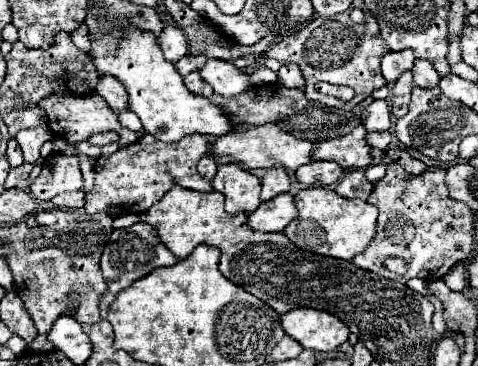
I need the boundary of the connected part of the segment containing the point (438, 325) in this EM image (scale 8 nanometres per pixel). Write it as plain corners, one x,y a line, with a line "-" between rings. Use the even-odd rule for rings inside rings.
429,294
427,298
429,298
435,307
432,317
432,327
437,332
443,332
443,330
445,330
445,322
443,322
443,312
445,312
445,310
443,310
443,304
441,304
441,301
437,297
433,296
433,294

